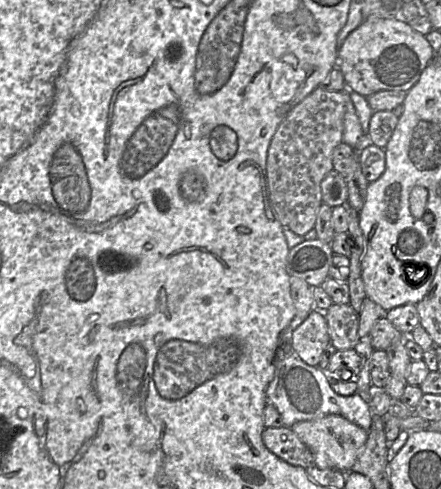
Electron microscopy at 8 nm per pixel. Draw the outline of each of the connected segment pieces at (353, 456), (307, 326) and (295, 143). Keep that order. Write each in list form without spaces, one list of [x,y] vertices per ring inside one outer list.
[[[337,414],[300,421],[290,428],[312,452],[317,467],[336,469],[344,473],[352,471],[352,467],[363,451],[368,439],[368,431]]]
[[[314,308],[308,317],[292,332],[290,345],[308,365],[317,367],[325,348],[330,344],[330,335],[324,313]]]
[[[318,87],[288,113],[271,139],[266,159],[269,202],[281,225],[297,235],[304,235],[315,226],[316,215],[322,204],[321,182],[333,170],[332,154],[342,142],[344,115],[344,92]]]

